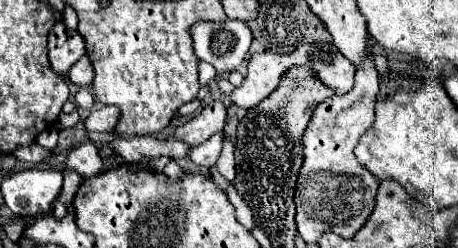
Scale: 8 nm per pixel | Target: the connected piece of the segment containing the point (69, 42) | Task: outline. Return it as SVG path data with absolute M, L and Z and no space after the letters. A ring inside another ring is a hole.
M57 21L49 33L49 63L59 75L67 75L71 65L85 55L85 41L79 31L65 27Z

